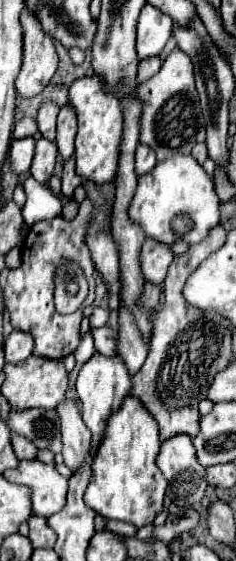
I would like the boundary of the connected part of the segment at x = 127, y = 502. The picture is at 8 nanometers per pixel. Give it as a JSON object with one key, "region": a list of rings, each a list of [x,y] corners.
{"region":[[[126,397],[122,409],[108,419],[104,441],[92,465],[92,479],[86,489],[84,501],[98,515],[106,519],[118,519],[132,523],[134,527],[152,525],[154,517],[164,507],[166,479],[156,467],[156,455],[160,451],[158,425],[154,417],[134,397]]]}

